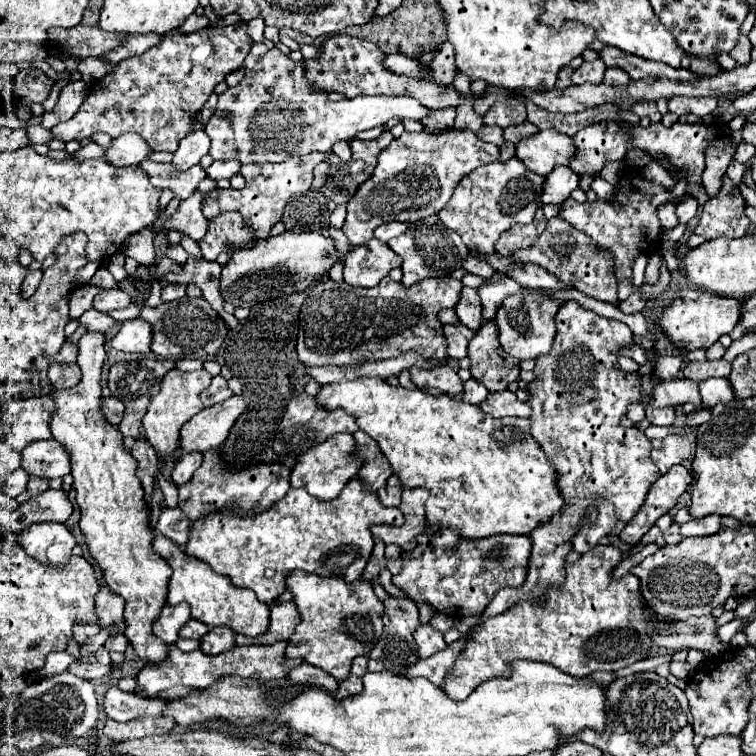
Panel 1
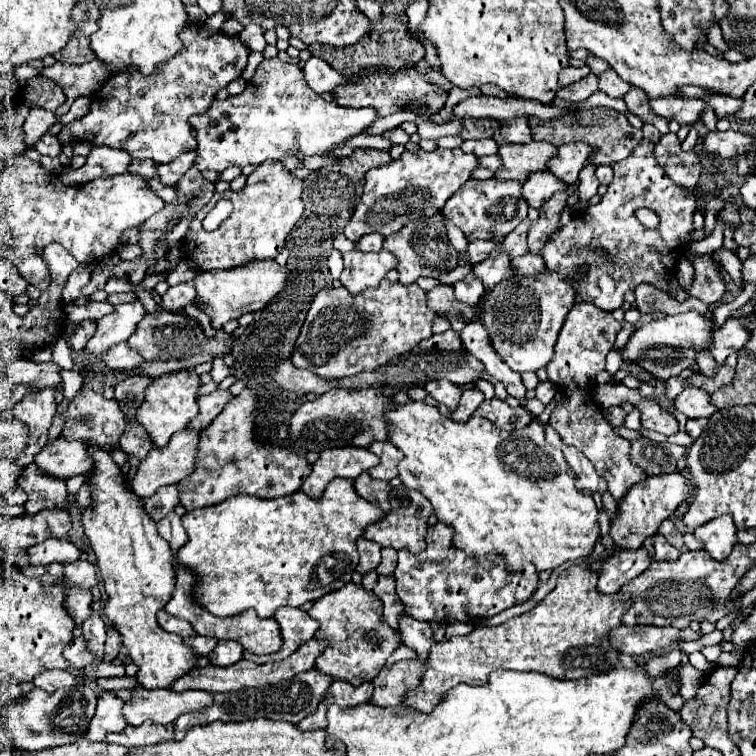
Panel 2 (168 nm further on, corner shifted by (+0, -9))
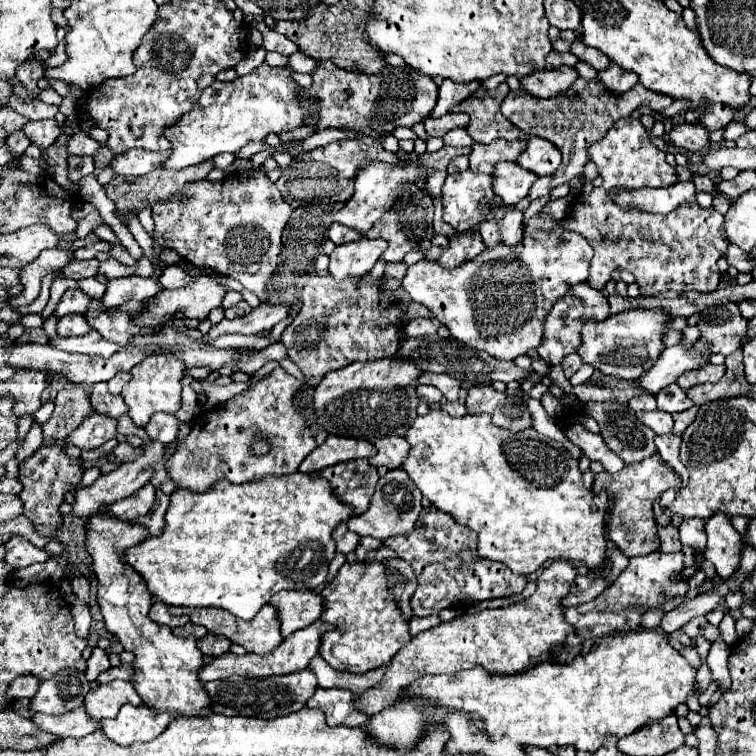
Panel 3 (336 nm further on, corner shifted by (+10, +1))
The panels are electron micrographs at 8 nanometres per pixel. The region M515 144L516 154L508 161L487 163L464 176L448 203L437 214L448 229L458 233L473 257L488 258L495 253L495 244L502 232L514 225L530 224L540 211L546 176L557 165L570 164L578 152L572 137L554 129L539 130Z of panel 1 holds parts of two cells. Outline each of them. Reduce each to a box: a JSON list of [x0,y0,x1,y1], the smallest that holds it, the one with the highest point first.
[[515,129,578,178],[437,157,545,258]]

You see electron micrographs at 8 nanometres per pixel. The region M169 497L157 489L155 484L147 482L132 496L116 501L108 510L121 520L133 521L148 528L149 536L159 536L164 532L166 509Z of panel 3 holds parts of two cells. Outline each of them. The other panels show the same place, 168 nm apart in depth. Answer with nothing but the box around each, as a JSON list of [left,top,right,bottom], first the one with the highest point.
[[108,482,157,521],[133,489,170,536]]

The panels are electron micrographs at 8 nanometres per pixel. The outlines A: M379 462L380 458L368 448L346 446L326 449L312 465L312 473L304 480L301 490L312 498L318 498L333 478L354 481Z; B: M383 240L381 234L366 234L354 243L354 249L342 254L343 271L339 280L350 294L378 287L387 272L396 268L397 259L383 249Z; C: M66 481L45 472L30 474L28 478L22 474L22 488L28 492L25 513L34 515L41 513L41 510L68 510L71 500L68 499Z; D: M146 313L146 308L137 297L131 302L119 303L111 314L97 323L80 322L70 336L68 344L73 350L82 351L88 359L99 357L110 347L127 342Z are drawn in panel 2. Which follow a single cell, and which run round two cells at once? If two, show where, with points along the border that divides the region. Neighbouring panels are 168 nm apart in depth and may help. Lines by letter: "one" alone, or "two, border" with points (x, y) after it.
A: one
B: two, border (354, 249), (365, 252), (376, 252), (382, 249)
C: one
D: two, border (97, 323), (95, 332), (86, 342), (83, 351)

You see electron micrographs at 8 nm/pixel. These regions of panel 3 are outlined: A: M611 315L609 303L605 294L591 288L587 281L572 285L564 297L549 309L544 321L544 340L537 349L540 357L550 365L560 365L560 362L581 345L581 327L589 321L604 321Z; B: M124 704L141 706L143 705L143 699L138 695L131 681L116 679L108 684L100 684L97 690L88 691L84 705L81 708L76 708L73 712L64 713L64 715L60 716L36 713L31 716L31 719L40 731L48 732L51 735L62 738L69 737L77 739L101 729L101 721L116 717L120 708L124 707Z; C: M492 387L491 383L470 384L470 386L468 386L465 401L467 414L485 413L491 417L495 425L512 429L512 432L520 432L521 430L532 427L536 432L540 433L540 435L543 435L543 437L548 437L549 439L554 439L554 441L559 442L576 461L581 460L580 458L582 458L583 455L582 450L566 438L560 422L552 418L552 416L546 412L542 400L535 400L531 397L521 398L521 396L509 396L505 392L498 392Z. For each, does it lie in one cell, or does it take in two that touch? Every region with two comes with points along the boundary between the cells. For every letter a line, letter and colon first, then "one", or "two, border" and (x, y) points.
A: one
B: two, border (83, 705), (91, 718), (101, 720)
C: two, border (523, 398), (529, 412), (532, 426)

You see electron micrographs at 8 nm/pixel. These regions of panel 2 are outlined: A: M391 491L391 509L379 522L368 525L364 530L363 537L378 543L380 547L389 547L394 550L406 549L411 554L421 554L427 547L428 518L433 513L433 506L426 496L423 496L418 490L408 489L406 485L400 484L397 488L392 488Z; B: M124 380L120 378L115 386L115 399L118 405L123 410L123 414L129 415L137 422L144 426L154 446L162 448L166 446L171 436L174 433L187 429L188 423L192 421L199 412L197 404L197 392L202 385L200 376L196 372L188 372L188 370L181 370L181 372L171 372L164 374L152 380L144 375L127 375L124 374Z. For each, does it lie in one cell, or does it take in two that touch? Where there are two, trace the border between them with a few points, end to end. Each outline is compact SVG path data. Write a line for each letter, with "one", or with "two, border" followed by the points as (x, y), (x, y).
A: one
B: two, border (152, 380), (145, 387), (144, 397), (137, 406), (134, 417)

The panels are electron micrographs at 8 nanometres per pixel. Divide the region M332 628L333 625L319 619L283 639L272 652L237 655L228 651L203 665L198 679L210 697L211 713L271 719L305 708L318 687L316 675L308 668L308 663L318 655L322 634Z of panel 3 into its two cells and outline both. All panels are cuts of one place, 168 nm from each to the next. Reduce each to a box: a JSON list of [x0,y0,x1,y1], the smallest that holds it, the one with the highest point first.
[[198,619,333,683],[203,667,318,719]]

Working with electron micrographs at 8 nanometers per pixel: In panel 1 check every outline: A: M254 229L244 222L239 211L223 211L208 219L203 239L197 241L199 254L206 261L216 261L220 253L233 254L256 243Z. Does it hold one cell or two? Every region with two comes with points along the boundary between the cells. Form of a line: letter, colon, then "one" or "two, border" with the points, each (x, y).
A: one

